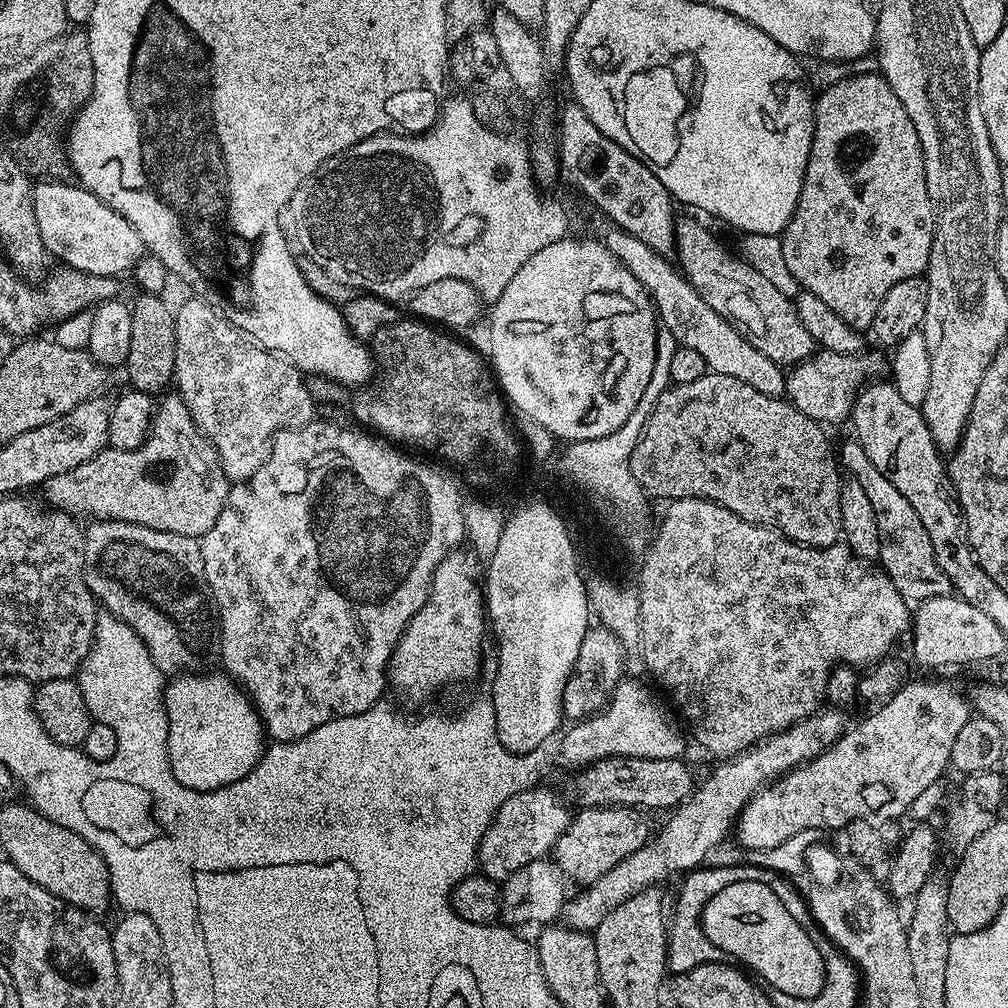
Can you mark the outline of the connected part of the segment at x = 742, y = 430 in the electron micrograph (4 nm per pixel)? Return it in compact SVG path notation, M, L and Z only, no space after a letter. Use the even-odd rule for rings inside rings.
M707 371L702 378L695 382L685 384L672 384L659 397L655 397L652 412L648 415L648 421L644 423L644 429L640 432L638 442L632 451L632 457L628 459L628 468L632 472L637 484L645 493L657 496L663 502L674 500L712 500L715 504L721 504L726 510L738 514L751 524L761 524L763 528L771 528L773 532L780 533L787 540L793 540L796 544L806 544L809 548L829 548L841 539L842 533L842 506L840 505L840 486L842 472L837 461L828 457L828 440L824 437L825 429L814 418L806 418L802 410L798 410L787 399L779 396L767 396L762 390L754 390L754 386L746 386L746 382L738 382L738 378L726 378L726 374Z

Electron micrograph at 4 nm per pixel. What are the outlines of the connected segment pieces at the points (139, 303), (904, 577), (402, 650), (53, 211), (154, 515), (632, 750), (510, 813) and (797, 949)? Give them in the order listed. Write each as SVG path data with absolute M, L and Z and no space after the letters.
M140 294L136 301L131 301L132 328L130 333L130 354L126 361L128 380L133 389L149 394L163 393L164 387L173 383L176 371L174 370L174 346L176 345L176 313L173 305L168 305L163 295Z
M849 438L841 446L838 464L851 479L862 485L862 491L871 503L878 518L879 567L888 575L890 582L894 582L894 586L904 595L905 600L919 602L935 596L953 595L954 589L950 578L942 574L934 558L934 546L930 546L930 534L926 534L926 526L922 526L918 514L914 514L914 506L910 506L910 502L902 498L902 493L875 468L874 462L866 458L866 450L862 450L859 440Z
M453 550L434 570L430 594L422 610L410 618L394 654L388 659L388 684L391 691L393 688L397 698L408 704L420 704L451 684L464 684L474 679L480 672L480 659L484 656L484 628L486 632L486 601L481 585L472 577L472 568L468 565L464 550Z
M45 180L33 187L33 200L35 217L38 220L39 233L45 250L49 257L61 256L63 263L74 270L82 270L85 274L98 274L99 276L123 277L123 272L131 273L133 268L145 255L146 249L138 230L122 218L106 202L102 202L94 194L90 194L76 182L56 183L53 180Z
M179 394L171 395L165 395L165 400L155 405L152 429L141 448L118 450L109 446L72 472L51 476L42 486L42 492L49 500L45 501L55 511L66 512L77 518L88 516L97 520L134 522L138 526L170 534L203 538L210 526L218 522L218 514L222 514L226 506L230 481L222 470L214 446L201 434L184 399Z
M621 679L616 685L603 710L575 721L572 729L559 737L562 763L587 766L599 760L609 760L611 756L679 760L685 755L686 732L673 709L663 699L660 701L642 681L628 679Z
M544 787L527 788L525 792L514 794L514 798L506 798L504 805L496 811L496 819L480 843L478 868L483 875L503 882L522 870L522 866L545 859L555 849L558 838L570 823L570 811L562 797Z
M736 880L715 892L704 904L702 931L711 947L713 944L728 955L725 957L739 962L772 992L790 994L794 998L814 998L822 990L824 959L818 954L818 946L814 946L812 932L798 926L798 918L782 906L778 894L770 890L768 883Z

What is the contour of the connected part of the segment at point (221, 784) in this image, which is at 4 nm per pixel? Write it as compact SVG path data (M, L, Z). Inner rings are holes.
M223 671L207 672L173 675L164 690L170 770L195 792L218 790L246 778L266 747L264 725L247 692Z

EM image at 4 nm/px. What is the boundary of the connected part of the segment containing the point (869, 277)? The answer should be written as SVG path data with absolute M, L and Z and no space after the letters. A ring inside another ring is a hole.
M875 71L872 72L866 73L865 76L848 76L845 80L830 85L821 96L815 97L814 138L810 146L810 158L806 162L802 194L798 194L798 206L780 236L782 258L786 260L786 267L789 268L790 274L794 274L801 289L810 294L818 294L818 298L822 298L822 302L826 302L826 306L830 306L830 310L834 310L834 314L842 318L842 322L857 330L871 329L874 314L878 314L878 306L882 306L882 298L886 298L890 286L902 282L902 278L919 276L927 269L930 246L934 242L936 229L936 210L932 207L932 199L926 190L924 155L922 146L918 142L918 130L914 130L914 122L910 122L910 114L906 114L902 102L898 102L898 94L890 90L883 76Z

